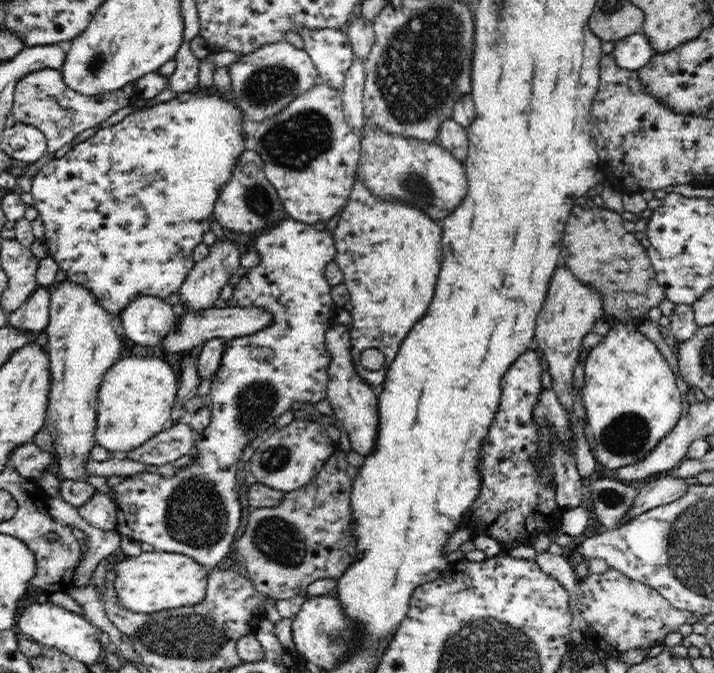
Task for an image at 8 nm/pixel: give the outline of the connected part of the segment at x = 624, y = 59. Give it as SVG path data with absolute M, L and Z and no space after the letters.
M638 32L615 41L612 53L620 68L637 71L650 62L650 59L655 55L655 50L649 41L649 36Z

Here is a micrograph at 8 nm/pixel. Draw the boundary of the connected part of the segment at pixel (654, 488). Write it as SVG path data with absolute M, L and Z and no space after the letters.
M658 476L651 478L634 498L630 510L620 518L617 526L630 522L633 518L652 510L653 508L674 502L686 492L686 482L678 477Z

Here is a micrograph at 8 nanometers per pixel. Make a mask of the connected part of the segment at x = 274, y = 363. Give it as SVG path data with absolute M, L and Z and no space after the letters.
M286 218L273 228L258 234L253 250L260 257L260 262L248 268L246 274L233 286L232 296L226 300L226 307L264 309L270 313L271 324L255 334L225 340L226 346L208 394L211 421L195 434L192 453L195 453L196 464L182 468L169 478L148 471L136 476L104 476L116 505L116 531L120 536L128 536L140 543L146 542L158 551L190 556L196 563L207 568L224 560L232 548L232 541L236 538L240 526L242 504L238 499L236 471L242 448L248 446L251 441L256 441L258 437L267 436L268 428L291 408L293 402L315 404L327 396L326 368L330 355L324 345L324 336L334 324L334 304L330 296L332 286L325 277L325 269L335 262L338 252L332 227L319 232L310 224Z

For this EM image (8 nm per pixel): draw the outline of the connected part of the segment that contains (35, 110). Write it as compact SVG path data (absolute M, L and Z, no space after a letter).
M49 68L26 75L15 86L13 95L11 110L16 120L41 130L47 138L47 152L54 153L63 146L75 144L84 134L94 131L100 122L136 101L133 83L110 94L84 96L66 86L59 69Z

